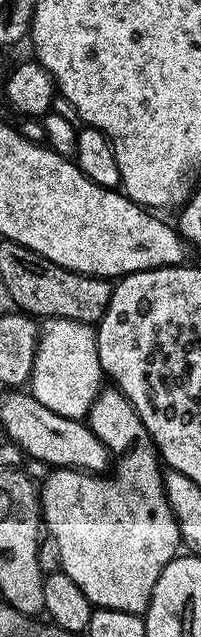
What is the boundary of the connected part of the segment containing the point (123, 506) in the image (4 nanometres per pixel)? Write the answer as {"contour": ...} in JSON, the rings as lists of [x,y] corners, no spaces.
{"contour":[[[102,388],[89,408],[87,424],[89,430],[110,451],[130,449],[118,461],[116,458],[117,474],[114,477],[94,475],[79,469],[53,469],[45,486],[42,484],[39,489],[43,525],[57,544],[57,557],[61,560],[60,572],[71,575],[71,579],[83,587],[83,595],[87,595],[94,607],[141,615],[151,603],[151,595],[159,575],[163,575],[163,567],[167,567],[167,563],[178,556],[180,549],[177,548],[183,545],[177,517],[165,497],[163,465],[145,430],[145,424],[141,422],[141,416],[118,388]]]}

